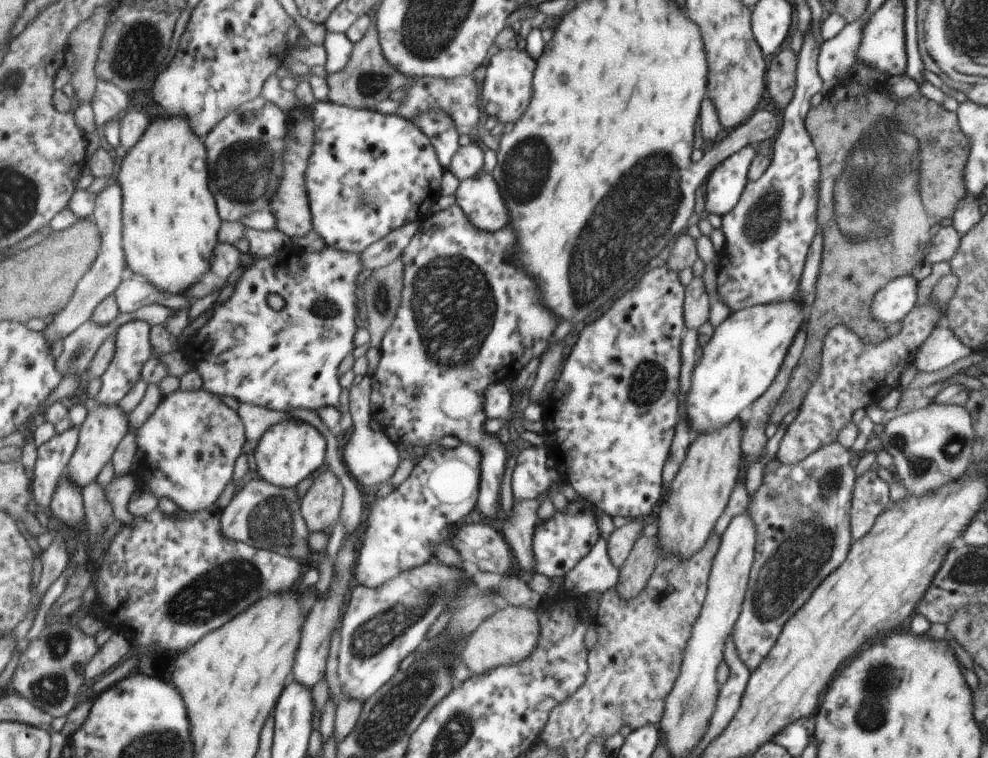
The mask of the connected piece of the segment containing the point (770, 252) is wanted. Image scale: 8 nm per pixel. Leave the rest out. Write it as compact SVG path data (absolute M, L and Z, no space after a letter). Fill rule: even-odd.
M811 31L802 36L802 45L798 54L799 61L795 74L795 92L793 98L787 102L781 114L781 128L773 138L771 145L773 154L767 168L757 180L748 181L741 191L739 202L727 214L721 217L720 231L723 233L724 250L718 256L715 266L716 274L712 277L716 284L716 296L726 304L728 313L765 303L774 303L790 299L799 290L800 274L804 260L808 256L807 246L815 232L815 202L817 200L817 182L819 182L819 165L811 137L804 127L804 118L810 107L810 99L816 92L820 92L821 79L816 69L816 60L819 58L820 44L812 37ZM777 258L785 258L790 263L788 272L777 269Z

